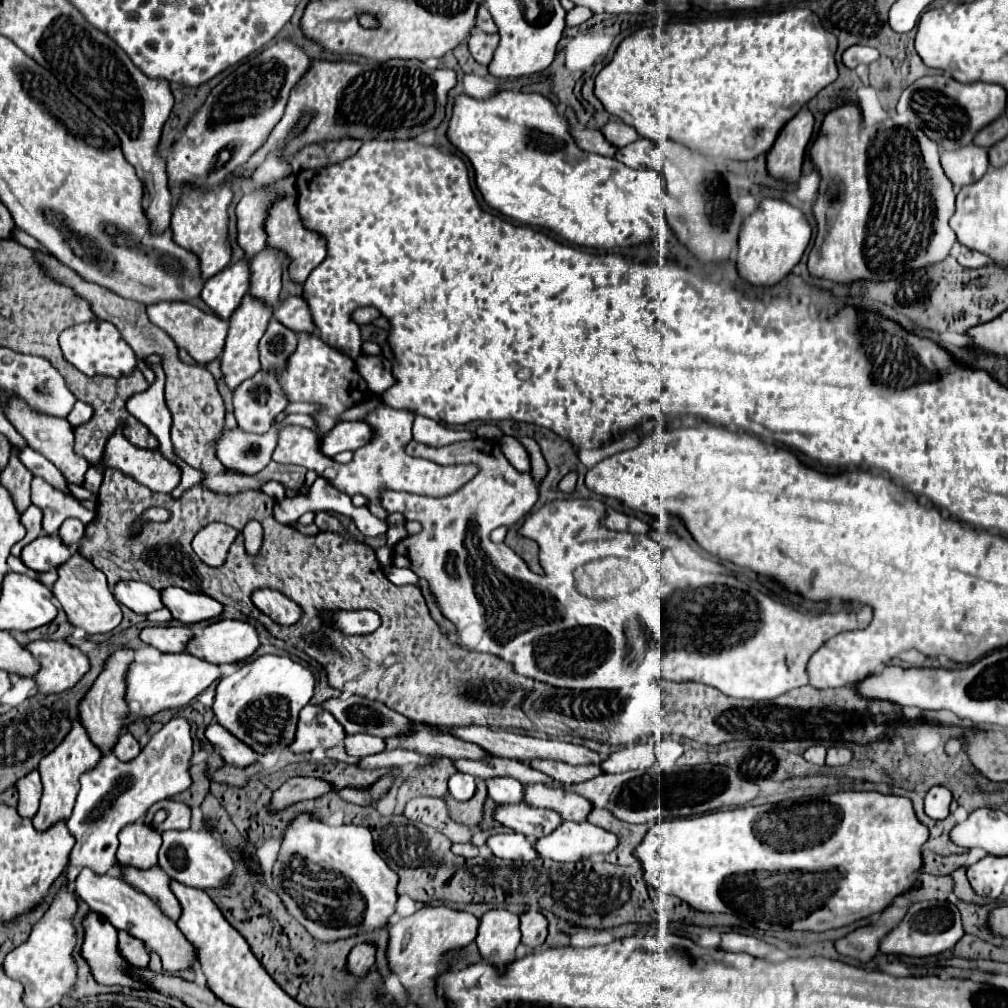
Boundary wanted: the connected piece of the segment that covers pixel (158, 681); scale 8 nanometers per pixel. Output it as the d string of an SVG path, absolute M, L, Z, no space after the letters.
M187 652L177 654L161 654L161 660L157 664L139 664L131 662L125 674L125 702L137 702L141 706L139 712L129 710L125 716L125 726L151 720L161 710L167 708L183 708L187 706L197 694L201 694L211 682L221 678L221 670L215 664L209 664L197 656L191 656Z

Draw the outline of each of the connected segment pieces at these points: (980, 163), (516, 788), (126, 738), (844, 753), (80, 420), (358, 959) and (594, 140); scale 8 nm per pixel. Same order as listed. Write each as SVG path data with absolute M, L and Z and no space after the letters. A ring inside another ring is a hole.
M969 144L951 152L943 152L941 166L947 178L951 178L955 190L959 190L961 186L979 180L987 172L989 154L987 154L987 148Z
M493 778L487 782L489 796L499 804L521 804L525 800L525 790L523 784L517 782L515 778Z
M123 732L123 734L119 736L115 748L113 748L113 754L115 754L119 760L123 760L123 762L135 758L139 752L141 752L141 746L139 746L139 742L133 738L133 734L129 734L129 732Z
M829 748L827 750L827 766L845 766L853 758L849 748Z
M77 401L73 410L71 410L71 414L67 416L67 420L73 424L73 426L81 426L81 424L87 424L89 420L91 420L91 414L94 413L94 410L88 404Z
M363 942L357 948L351 950L349 954L349 970L353 974L363 976L373 964L375 964L375 954L377 954L377 946L373 942Z
M571 130L575 140L577 140L577 146L587 150L587 152L595 152L595 154L601 154L601 156L609 156L609 158L615 158L617 154L617 148L613 144L607 142L607 138L603 138L603 134L599 130Z

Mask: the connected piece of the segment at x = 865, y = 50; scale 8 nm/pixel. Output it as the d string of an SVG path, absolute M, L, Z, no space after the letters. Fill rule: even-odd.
M857 44L857 46L851 46L851 48L847 48L843 52L843 64L847 68L855 68L855 66L859 66L863 62L865 64L871 64L875 60L879 60L879 50L877 48L871 48L871 46Z

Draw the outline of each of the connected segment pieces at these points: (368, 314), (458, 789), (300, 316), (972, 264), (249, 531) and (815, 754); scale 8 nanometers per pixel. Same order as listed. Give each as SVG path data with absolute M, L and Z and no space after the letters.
M357 308L355 314L353 314L353 320L355 320L357 324L371 324L371 322L375 322L379 316L381 316L381 312L375 310L375 308Z
M457 772L449 778L449 794L459 800L459 802L467 802L475 796L475 778L471 774L463 774Z
M289 298L279 308L275 308L275 318L283 322L293 332L313 332L315 324L311 320L307 302L303 298Z
M961 246L961 254L957 256L957 260L965 268L981 268L981 266L987 266L991 262L991 258L987 254L981 254L981 252L971 250L967 246Z
M251 520L246 524L243 535L247 554L251 554L251 556L258 554L262 545L263 534L262 525L258 521Z
M813 746L809 750L805 750L803 758L811 764L817 764L817 766L823 766L825 764L825 748L823 746Z

